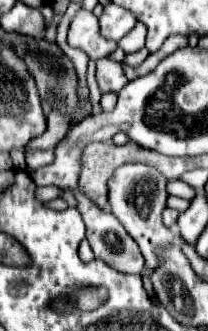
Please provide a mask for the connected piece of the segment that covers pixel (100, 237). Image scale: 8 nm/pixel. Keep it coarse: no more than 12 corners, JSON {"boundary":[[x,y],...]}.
{"boundary":[[75,193],[95,259],[141,273],[145,259],[121,223]]}

